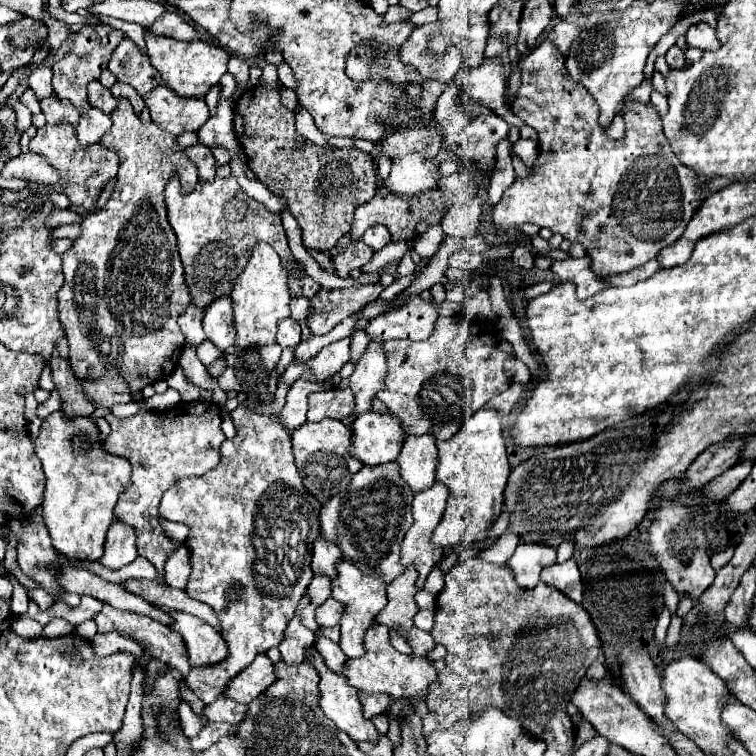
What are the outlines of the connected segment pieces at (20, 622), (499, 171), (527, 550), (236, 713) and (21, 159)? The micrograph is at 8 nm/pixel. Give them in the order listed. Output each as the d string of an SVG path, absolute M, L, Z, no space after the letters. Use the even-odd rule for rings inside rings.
M21 615L21 617L15 617L15 619L11 621L11 631L17 633L17 635L21 635L21 637L35 639L35 637L41 637L43 627L41 627L37 621L29 619L27 615Z
M503 139L497 145L497 159L495 159L495 169L491 173L491 183L489 183L489 203L495 205L503 191L515 181L515 173L513 173L513 165L511 165L511 142L510 140Z
M519 541L513 557L507 565L513 569L517 585L523 589L531 589L539 581L539 573L543 567L553 565L557 559L557 549L547 543L535 541Z
M221 695L221 699L215 699L213 703L203 707L203 715L209 721L225 721L231 725L237 725L245 717L245 713L247 713L247 705L233 703L233 699L225 695Z
M31 151L13 157L3 167L1 175L19 177L25 181L41 181L47 185L61 185L61 177L57 175L57 171L53 171L39 155L31 155Z

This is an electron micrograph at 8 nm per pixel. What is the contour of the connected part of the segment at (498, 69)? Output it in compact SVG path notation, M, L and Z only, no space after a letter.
M485 57L479 67L469 69L465 79L467 79L465 91L469 95L465 91L461 91L459 99L471 97L473 101L479 101L481 105L485 105L491 111L495 111L497 115L501 115L509 125L526 126L523 120L517 119L511 111L505 109L505 103L503 103L503 97L505 97L505 67L503 67L501 59Z

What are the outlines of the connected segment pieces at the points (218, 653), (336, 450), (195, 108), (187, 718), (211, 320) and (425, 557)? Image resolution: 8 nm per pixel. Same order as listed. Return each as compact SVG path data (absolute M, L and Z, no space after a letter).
M156 606L163 609L173 617L171 629L177 629L179 635L183 637L185 649L187 649L187 659L193 667L201 665L211 665L219 663L227 657L227 643L221 635L217 635L217 629L205 623L203 619L197 619L189 613L183 611L169 611L165 606Z
M323 419L319 423L305 423L297 431L291 433L293 439L293 453L295 465L299 475L303 477L303 485L313 493L321 503L331 499L333 495L341 493L353 479L353 475L363 467L359 459L349 455L351 447L351 429L345 427L337 419Z
M163 85L145 95L145 103L151 111L151 119L171 135L197 131L209 119L205 99L181 99L181 95L173 95L173 91Z
M187 701L179 703L177 713L179 713L179 717L181 717L183 733L185 733L187 737L195 737L195 735L201 733L201 729L207 725L207 719L205 719L205 717L199 717Z
M229 295L209 303L203 327L207 339L211 339L219 349L233 345L237 331L233 331L233 299Z
M433 483L433 487L429 487L429 491L417 491L415 493L415 499L413 499L413 525L411 529L407 531L405 539L403 539L403 545L401 545L401 563L403 567L409 567L411 563L415 565L419 577L417 577L417 587L423 589L423 583L429 575L429 571L433 569L435 563L441 561L443 557L443 547L437 547L431 543L431 533L433 529L437 527L437 523L441 521L441 515L445 513L445 507L447 507L447 497L449 497L449 489L443 485L443 483Z

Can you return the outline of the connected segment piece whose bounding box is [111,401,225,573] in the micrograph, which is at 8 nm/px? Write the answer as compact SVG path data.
M205 401L179 403L167 411L157 411L157 413L141 411L127 419L111 417L111 429L115 431L115 453L129 459L129 463L133 467L131 485L119 497L119 503L115 507L115 517L129 523L131 527L135 527L139 555L149 559L159 569L159 573L163 573L163 565L165 565L169 553L177 547L177 543L171 543L159 525L157 509L159 509L161 495L169 487L173 487L173 483L177 483L177 479L185 479L191 475L205 475L205 471L211 471L213 467L217 467L217 461L221 459L221 443L225 441L225 435L221 431L221 409L217 403L205 403Z

